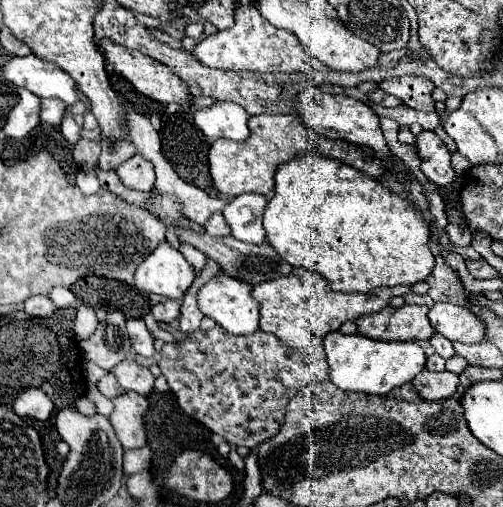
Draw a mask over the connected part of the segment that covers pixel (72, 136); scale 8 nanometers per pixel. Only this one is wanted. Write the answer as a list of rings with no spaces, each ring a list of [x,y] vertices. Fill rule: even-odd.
[[[66,115],[66,121],[64,121],[64,139],[74,145],[74,143],[80,139],[78,133],[80,133],[80,127],[76,125],[74,117],[72,117],[72,115]]]

